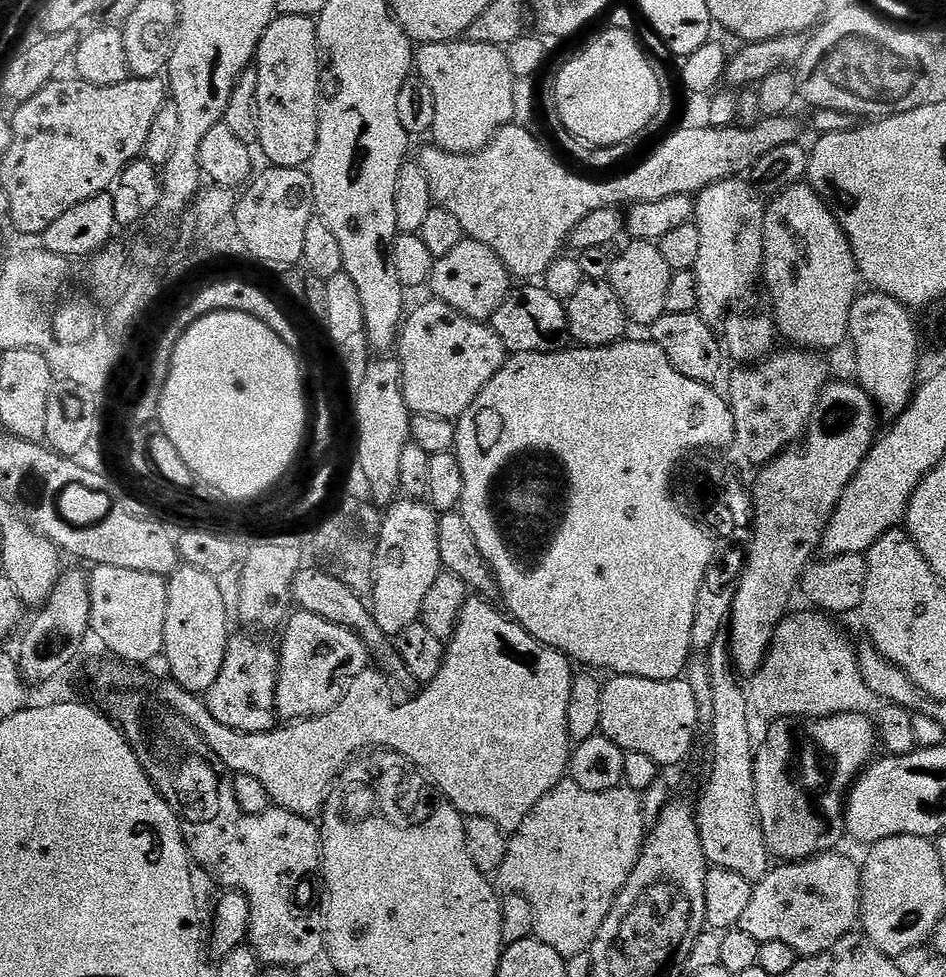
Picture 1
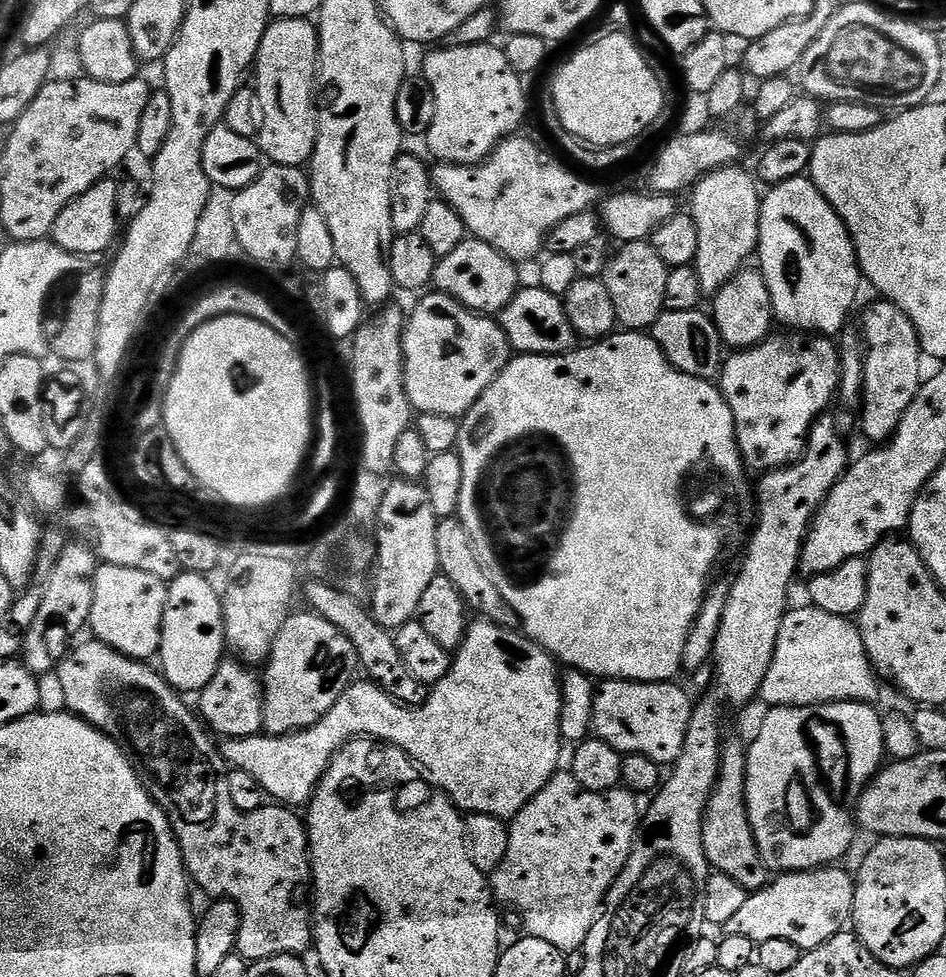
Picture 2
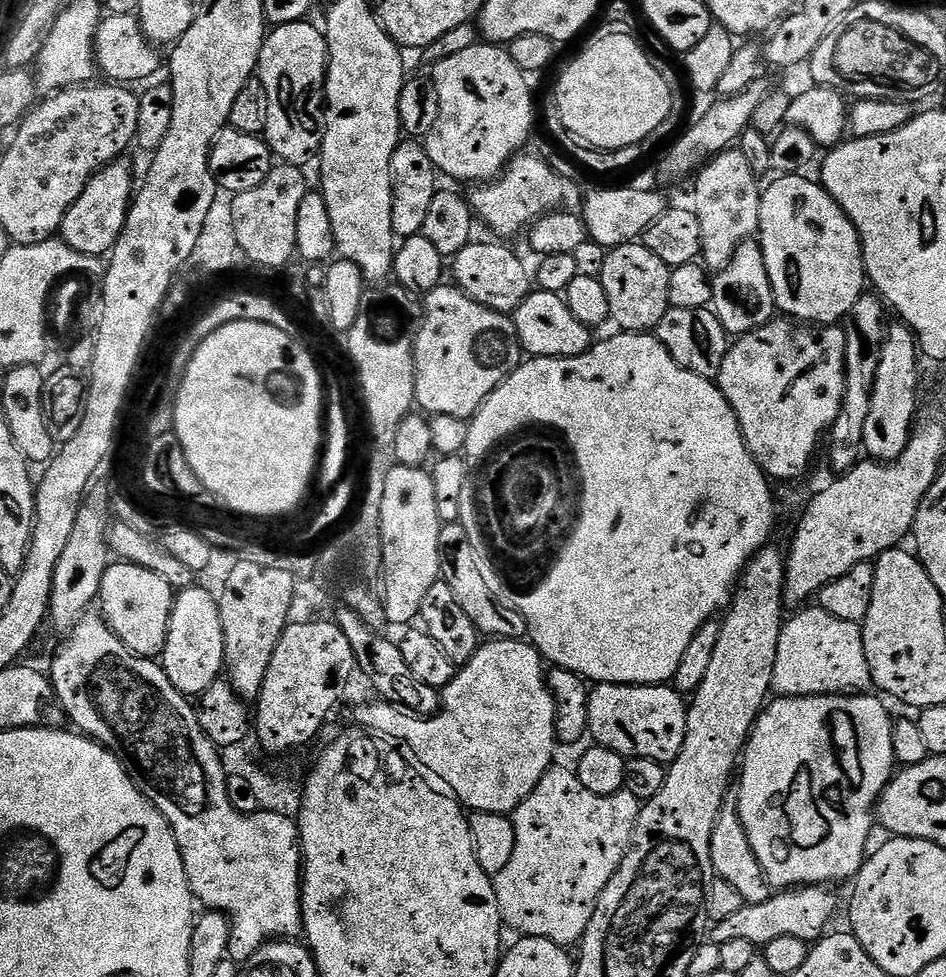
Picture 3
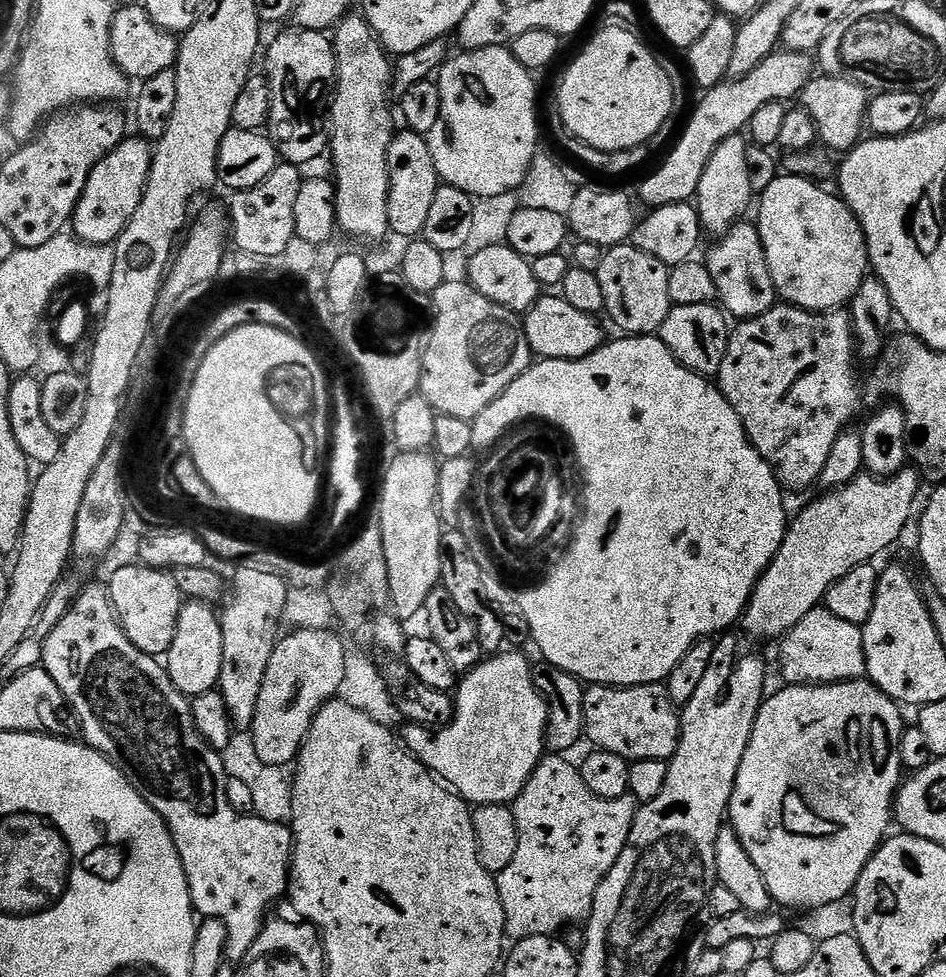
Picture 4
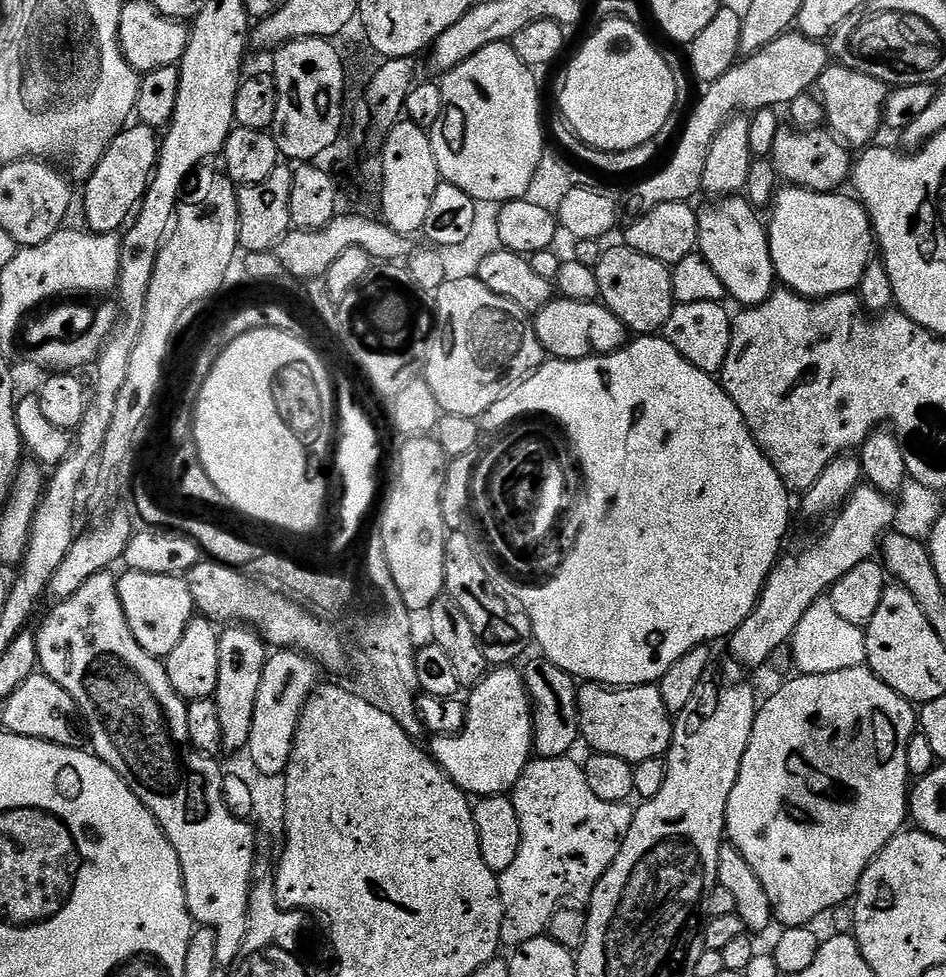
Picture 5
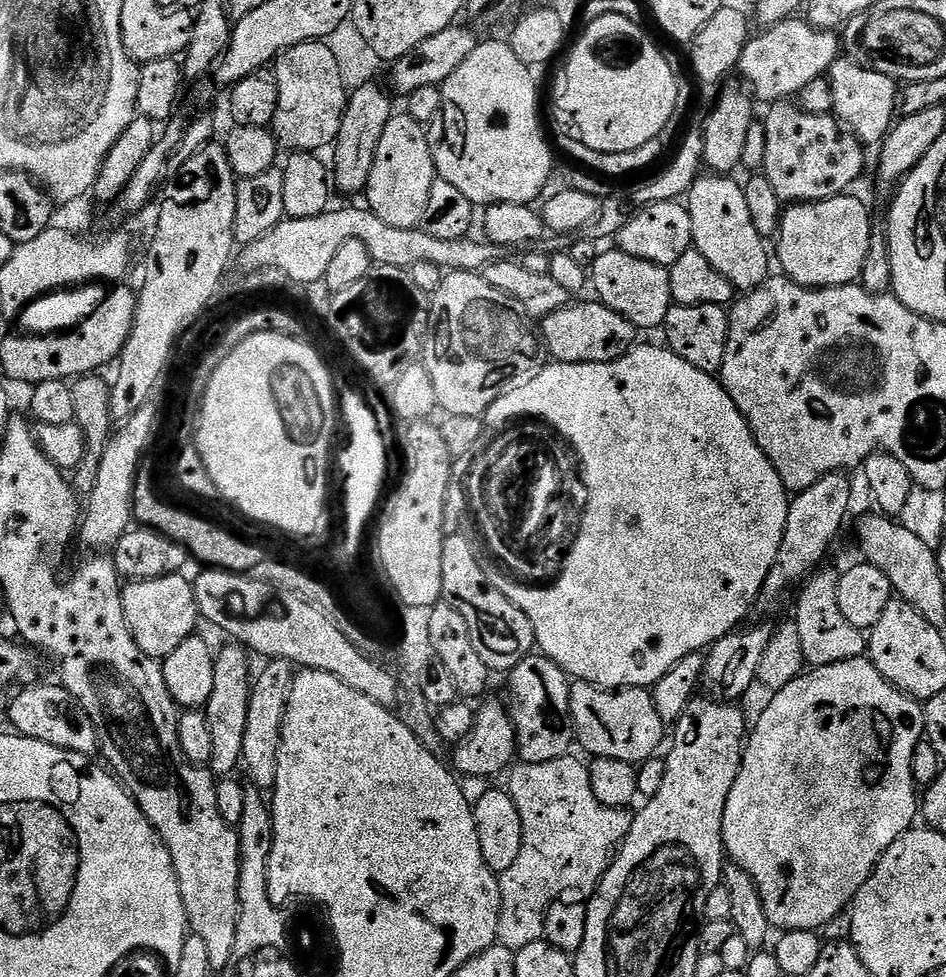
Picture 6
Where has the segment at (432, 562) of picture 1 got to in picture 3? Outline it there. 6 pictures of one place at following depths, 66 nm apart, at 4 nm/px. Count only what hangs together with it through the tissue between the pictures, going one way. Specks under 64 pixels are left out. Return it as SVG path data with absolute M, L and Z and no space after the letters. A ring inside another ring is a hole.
M397 464L386 479L386 490L383 491L381 508L383 569L383 602L385 621L389 625L411 625L412 619L422 610L422 598L430 591L430 586L441 579L440 555L438 554L438 534L441 530L438 518L438 502L434 502L434 482L431 471L424 468L411 468Z

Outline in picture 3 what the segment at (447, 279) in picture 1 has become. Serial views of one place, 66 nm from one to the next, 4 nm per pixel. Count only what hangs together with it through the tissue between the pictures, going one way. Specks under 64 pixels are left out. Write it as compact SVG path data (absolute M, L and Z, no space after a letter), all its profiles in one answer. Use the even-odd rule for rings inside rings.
M473 242L450 260L450 276L453 276L455 287L461 288L467 296L474 298L482 306L495 312L515 314L518 306L534 290L534 276L522 261L516 257L512 248L507 248L507 243L479 244Z

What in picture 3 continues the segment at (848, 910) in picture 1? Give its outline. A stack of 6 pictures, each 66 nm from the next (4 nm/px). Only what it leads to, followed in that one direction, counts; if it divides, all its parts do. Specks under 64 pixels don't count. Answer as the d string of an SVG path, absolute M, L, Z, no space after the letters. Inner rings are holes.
M801 886L777 891L766 902L745 904L738 914L711 925L711 943L722 945L731 941L745 941L763 946L774 942L774 938L787 936L815 942L829 931L828 923L836 912L836 896L832 892L835 891L828 886Z

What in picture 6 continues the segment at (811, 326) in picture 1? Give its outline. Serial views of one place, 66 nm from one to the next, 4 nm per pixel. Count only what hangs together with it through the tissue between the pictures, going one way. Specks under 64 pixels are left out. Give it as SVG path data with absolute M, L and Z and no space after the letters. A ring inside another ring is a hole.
M845 194L842 196L835 196L829 200L816 200L813 204L794 204L791 205L781 215L780 218L780 231L778 233L778 239L774 244L774 252L780 255L780 268L779 271L783 275L788 276L794 282L798 282L804 288L833 288L834 286L842 286L843 284L854 284L857 283L862 274L862 266L866 266L866 254L870 250L870 238L872 237L872 225L874 223L874 217L868 213L868 208L859 200L858 197L852 196L853 194Z

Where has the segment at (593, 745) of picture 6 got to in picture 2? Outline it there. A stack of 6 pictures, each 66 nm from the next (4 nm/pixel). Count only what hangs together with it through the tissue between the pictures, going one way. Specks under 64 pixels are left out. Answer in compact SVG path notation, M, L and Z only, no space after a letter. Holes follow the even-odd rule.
M604 680L597 687L594 698L592 727L595 735L610 746L614 746L614 750L618 750L621 754L642 754L661 766L675 764L682 754L682 746L686 742L686 730L690 726L694 707L694 700L691 700L678 685L676 682L643 684L637 680Z

